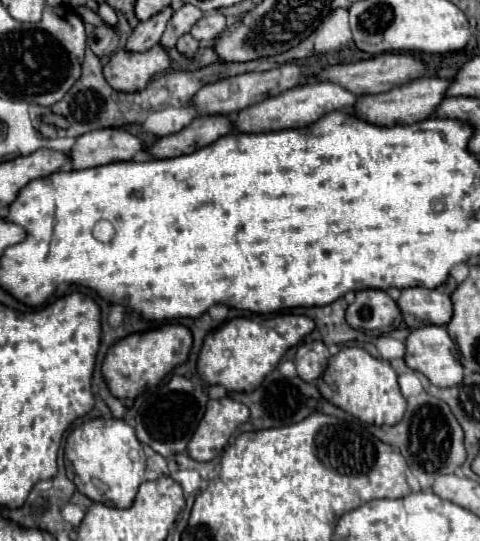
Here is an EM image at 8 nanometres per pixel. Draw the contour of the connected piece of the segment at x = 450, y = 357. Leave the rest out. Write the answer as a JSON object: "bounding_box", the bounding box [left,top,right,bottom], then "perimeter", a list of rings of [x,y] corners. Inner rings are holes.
{"bounding_box":[405,325,463,387],"perimeter":[[[425,325],[419,329],[413,329],[405,341],[405,365],[409,369],[415,369],[423,373],[433,385],[437,387],[455,387],[463,381],[463,365],[459,363],[457,347],[447,335],[445,327],[439,325]]]}

